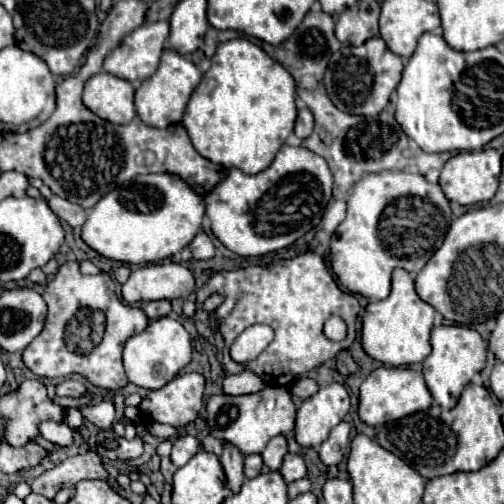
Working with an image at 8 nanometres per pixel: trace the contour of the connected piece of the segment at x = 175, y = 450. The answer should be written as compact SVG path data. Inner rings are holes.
M182 435L180 439L174 441L174 447L172 447L172 463L176 467L182 467L186 465L196 453L200 451L200 441L196 437L190 437L190 435Z

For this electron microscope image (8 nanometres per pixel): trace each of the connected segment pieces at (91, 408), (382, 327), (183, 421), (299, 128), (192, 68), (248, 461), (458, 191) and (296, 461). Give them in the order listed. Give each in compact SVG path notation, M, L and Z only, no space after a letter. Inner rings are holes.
M104 401L100 405L88 405L80 409L86 421L94 423L100 429L110 429L114 423L114 405L110 401Z
M394 269L392 291L384 301L370 301L362 317L362 347L364 351L386 365L422 363L430 355L430 331L436 309L422 301L414 289L414 279L406 269Z
M184 373L174 377L162 389L150 391L138 409L156 423L184 427L198 417L204 401L204 375Z
M300 109L298 111L298 119L296 119L296 127L294 127L296 137L306 139L306 137L312 135L312 131L314 131L314 117L312 117L312 113L308 109Z
M166 49L162 53L160 65L156 69L156 73L152 77L148 77L146 81L142 81L142 85L136 89L136 113L138 117L150 125L150 127L158 127L158 129L166 129L172 123L180 123L186 103L194 91L194 87L200 83L202 73L198 71L198 67L184 59L180 53L176 53L174 49Z
M246 455L244 457L244 473L248 479L256 477L262 471L262 457L260 455Z
M482 149L482 151L462 151L446 161L442 173L440 173L440 187L444 195L450 201L456 201L460 205L474 205L490 201L498 189L498 177L500 177L500 161L502 151L500 149Z
M288 453L288 455L284 457L282 467L280 467L280 475L286 479L286 483L304 479L304 477L306 477L306 463L304 463L304 459L302 459L300 455Z

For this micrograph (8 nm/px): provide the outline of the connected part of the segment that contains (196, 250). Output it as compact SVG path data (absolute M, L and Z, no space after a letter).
M200 231L200 233L192 239L190 249L192 249L194 259L212 259L212 257L214 257L214 253L216 253L212 239L210 239L204 231Z

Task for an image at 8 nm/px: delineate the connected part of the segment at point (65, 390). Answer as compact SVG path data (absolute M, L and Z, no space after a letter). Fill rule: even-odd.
M68 379L68 385L58 385L56 389L58 397L78 397L84 393L86 393L84 381L76 381L76 379Z

